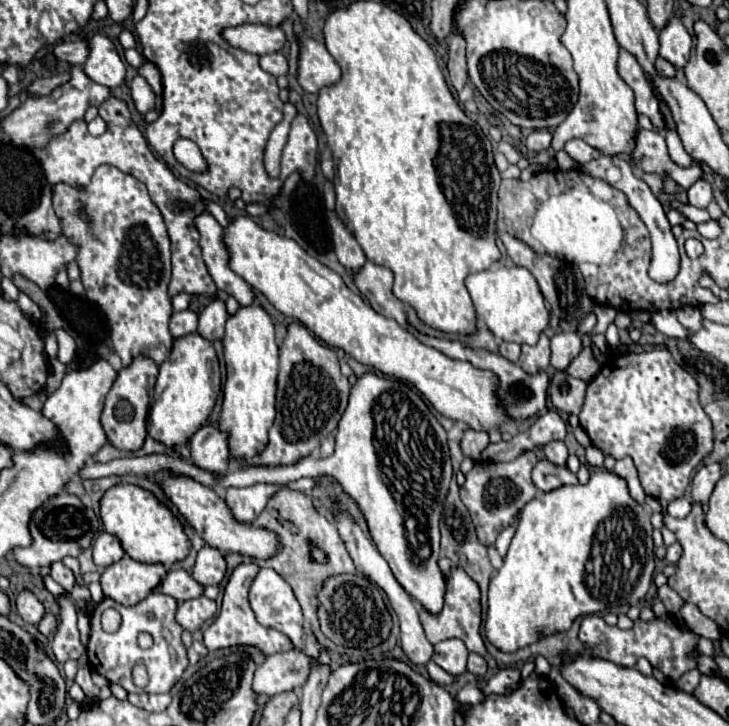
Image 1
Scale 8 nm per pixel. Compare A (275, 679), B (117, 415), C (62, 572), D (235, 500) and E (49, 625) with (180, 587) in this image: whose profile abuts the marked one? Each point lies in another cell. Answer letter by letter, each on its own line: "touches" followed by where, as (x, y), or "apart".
A: apart
B: apart
C: apart
D: apart
E: apart

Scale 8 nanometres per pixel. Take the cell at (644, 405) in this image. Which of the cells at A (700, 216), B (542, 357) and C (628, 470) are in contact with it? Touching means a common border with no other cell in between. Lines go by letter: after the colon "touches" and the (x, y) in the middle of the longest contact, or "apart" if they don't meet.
A: apart
B: apart
C: touches (636, 472)

